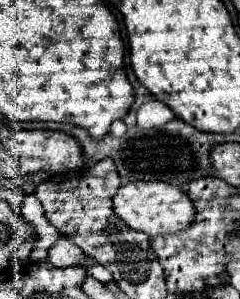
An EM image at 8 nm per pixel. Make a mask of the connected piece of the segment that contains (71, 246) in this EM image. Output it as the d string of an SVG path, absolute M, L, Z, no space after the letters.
M67 239L55 241L47 253L47 261L55 267L71 267L71 265L83 267L81 259L83 259L83 251L73 241Z

